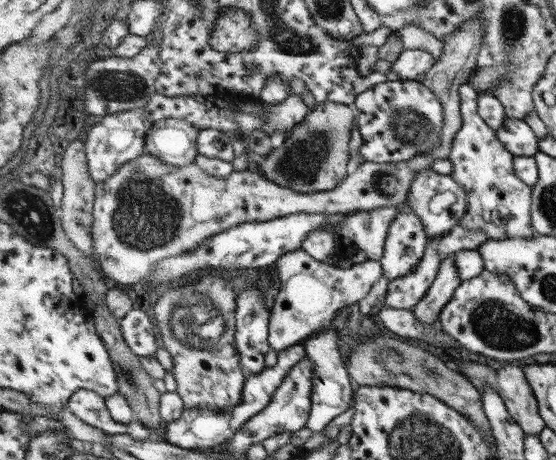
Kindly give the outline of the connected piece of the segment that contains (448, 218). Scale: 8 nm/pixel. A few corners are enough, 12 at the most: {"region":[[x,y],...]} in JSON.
{"region":[[423,170],[404,206],[427,237],[460,225],[466,194],[450,175]]}

